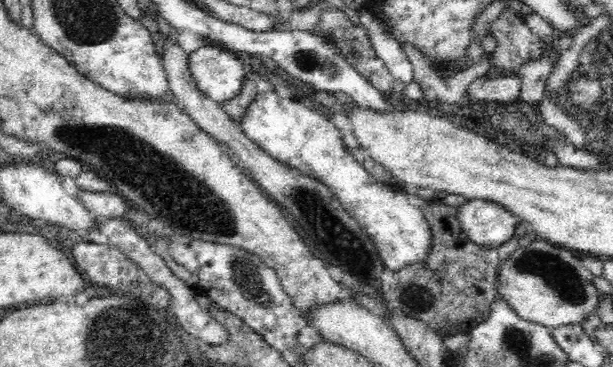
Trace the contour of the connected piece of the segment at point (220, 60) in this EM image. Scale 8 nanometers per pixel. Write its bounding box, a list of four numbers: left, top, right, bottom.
[188,46,246,104]

